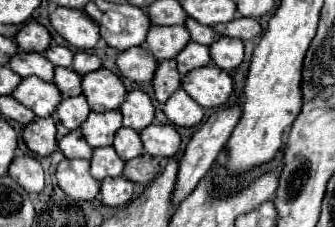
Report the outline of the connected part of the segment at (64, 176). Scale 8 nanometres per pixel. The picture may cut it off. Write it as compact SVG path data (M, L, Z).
M63 159L57 165L57 183L71 199L91 201L97 197L101 183L89 175L89 161Z

